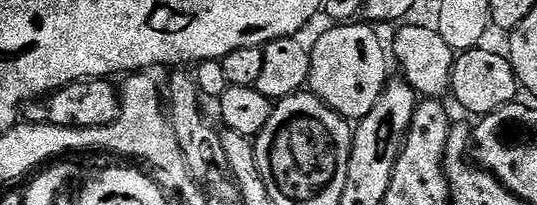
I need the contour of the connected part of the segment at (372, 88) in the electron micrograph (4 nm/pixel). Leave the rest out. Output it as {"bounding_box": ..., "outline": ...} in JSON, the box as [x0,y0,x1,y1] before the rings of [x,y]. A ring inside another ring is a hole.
{"bounding_box":[310,21,389,120],"outline":[[[352,21],[328,28],[311,47],[310,94],[322,99],[325,106],[336,111],[345,120],[364,119],[369,109],[377,105],[384,87],[389,82],[388,52],[387,55],[383,52],[383,43],[375,32],[378,30],[366,22]]]}

